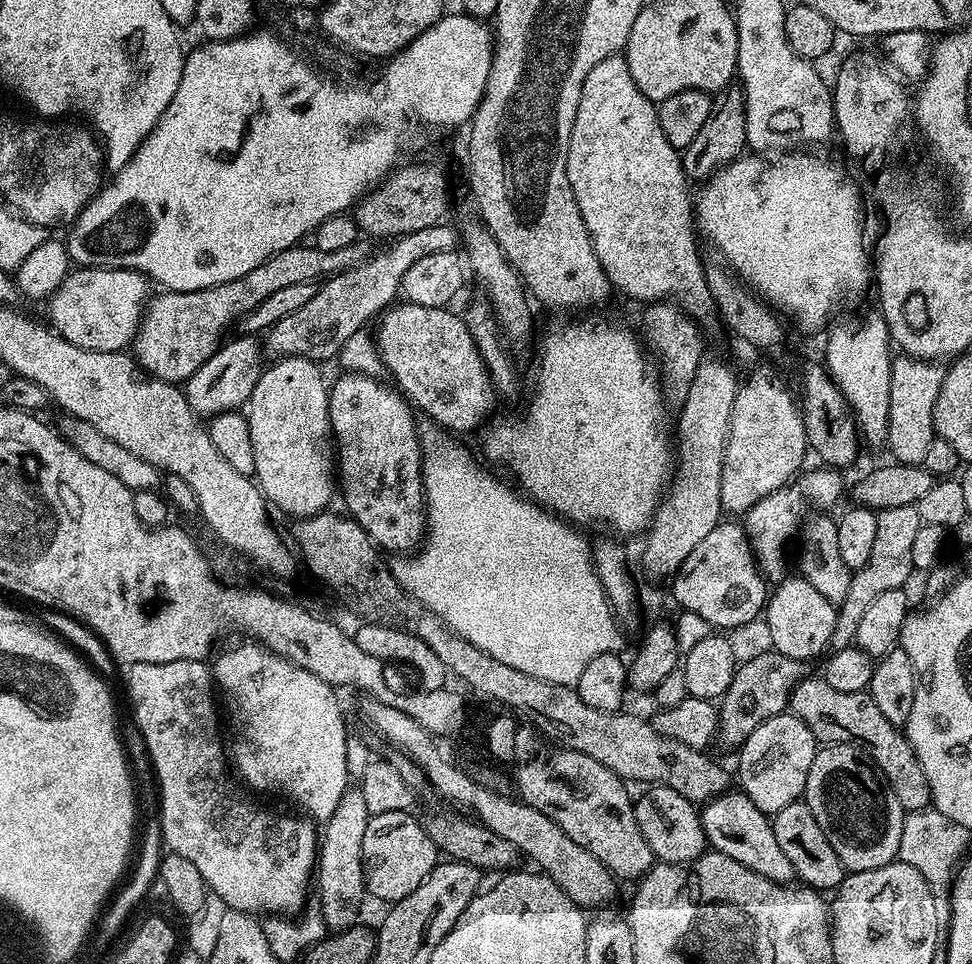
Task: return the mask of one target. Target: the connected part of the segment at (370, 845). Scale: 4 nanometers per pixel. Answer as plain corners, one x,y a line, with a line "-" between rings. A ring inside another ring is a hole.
411,811
394,814
378,814
370,816
366,826
366,834
362,839
362,870
364,871
364,887
367,895
376,900
395,902
406,898
406,894
414,894
418,886
436,869
438,853
434,842
430,842
430,834
426,834
423,823
412,817

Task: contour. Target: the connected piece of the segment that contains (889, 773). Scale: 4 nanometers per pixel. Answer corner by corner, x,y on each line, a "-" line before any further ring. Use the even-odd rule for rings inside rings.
805,675
794,686
792,697
788,699
791,715
798,717
815,734
821,745
850,744
853,748
866,754
877,773
886,781
889,792
898,798
905,813
922,811
930,804
926,774
914,754
912,744
901,729
887,721
874,706
874,698
867,691
843,692
834,690
819,675

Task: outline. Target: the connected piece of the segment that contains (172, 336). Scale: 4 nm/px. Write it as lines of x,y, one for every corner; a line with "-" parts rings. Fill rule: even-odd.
301,242
295,248
287,248
274,254
262,266
254,266
250,274
242,274
242,278
234,278
234,282
222,282
206,290
193,292
161,291
161,296
153,295
149,299
144,317
140,320
140,329
134,341
134,359
145,372
157,380
165,380
174,385
187,382
189,378
220,349
225,339
224,331
235,325
258,302
270,298
274,290
282,290
286,286
295,286
297,282
316,284
335,273
346,271
369,259
370,249
363,242
345,246
343,250
318,250

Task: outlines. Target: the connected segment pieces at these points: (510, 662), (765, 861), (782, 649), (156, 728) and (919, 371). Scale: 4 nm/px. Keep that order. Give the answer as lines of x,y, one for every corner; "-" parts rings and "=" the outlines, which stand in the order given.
452,440
427,441
422,452
422,471
424,473
424,506
426,509
426,535
415,554
400,554
391,561
392,577
402,591
417,600
428,612
433,612
452,632
457,632
470,646
478,646
490,658
498,662
506,662
506,666
514,666
514,670
522,670
534,678
542,678
546,682
575,686
582,678
582,670
598,654
607,652
619,653
624,644
625,633
608,606
608,599
602,590
592,566
592,553
589,541
579,536
571,523
557,518
553,513
543,509
539,504
525,498
515,487
507,488
496,476
487,476
480,469
480,464
460,444
=
729,790
707,801
700,812
700,821
709,845
715,851
726,854
726,858
742,862
742,866
770,878
770,882
791,884
797,879
794,866
790,866
790,858
782,854
778,838
774,838
769,813
758,810
758,806
754,806
742,790
=
792,574
779,581
771,589
762,618
770,628
770,642
775,652
786,658
811,662
815,656
821,655
820,657
823,657
829,651
836,625
837,611
837,605
830,603
826,598
822,598
822,594
818,594
818,590
814,590
814,586
810,586
810,582
803,580
799,574
=
179,660
161,664
130,664
126,672
128,696
136,707
134,719
146,738
158,796
160,792
158,819
164,835
164,848
173,856
189,860
202,873
209,893
221,899
228,910
253,914
299,913
305,907
308,883
313,883
317,867
317,825
304,814
283,816
280,812
259,808
248,801
247,791
240,792
241,785
230,771
225,741
224,744
220,741
216,700
212,697
214,677
211,667
203,660
=
897,355
892,362
890,374
890,414
888,415
888,438
886,449
893,461
898,464
923,465
926,449
932,440
937,439
934,430
934,402
938,402
938,390
942,390
945,369
939,363
919,360
913,356

